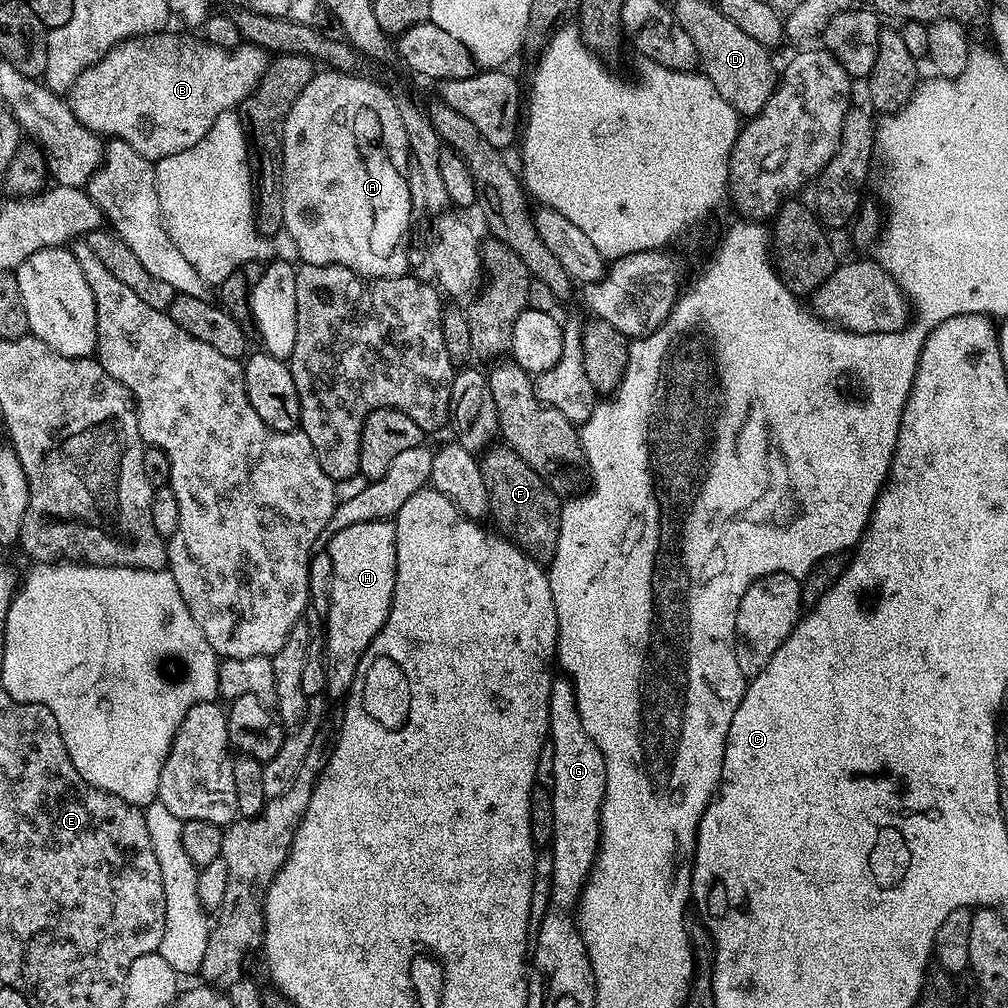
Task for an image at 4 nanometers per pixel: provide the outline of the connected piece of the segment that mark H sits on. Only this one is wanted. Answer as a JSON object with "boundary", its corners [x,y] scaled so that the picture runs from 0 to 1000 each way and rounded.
{"boundary":[[[388,515],[364,516],[324,533],[329,576],[325,579],[325,624],[320,624],[321,682],[324,689],[344,691],[359,649],[387,609],[393,576],[393,521]]]}

